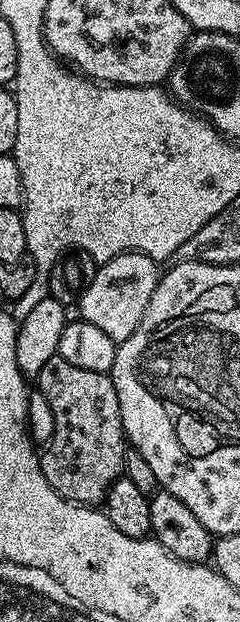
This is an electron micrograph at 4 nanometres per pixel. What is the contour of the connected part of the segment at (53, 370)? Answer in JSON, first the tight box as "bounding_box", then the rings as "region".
{"bounding_box":[37,355,129,506],"region":[[[56,355],[41,367],[37,378],[39,389],[51,408],[51,421],[55,430],[51,433],[51,442],[47,450],[42,450],[39,466],[49,479],[49,487],[61,494],[64,502],[81,505],[98,506],[104,500],[109,487],[119,477],[124,476],[124,461],[129,442],[121,423],[121,407],[117,403],[117,391],[113,387],[110,376],[97,371],[85,371],[85,367],[73,367],[73,363],[65,363]]]}

